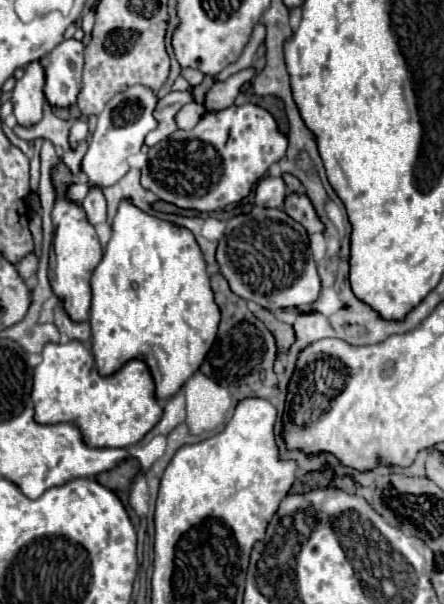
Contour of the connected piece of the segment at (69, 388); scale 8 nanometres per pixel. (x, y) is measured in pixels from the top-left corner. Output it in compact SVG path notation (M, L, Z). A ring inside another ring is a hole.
M78 340L44 346L42 362L34 370L34 386L30 398L34 402L34 420L38 424L74 422L82 432L84 444L90 448L126 448L138 444L162 416L162 406L154 398L154 382L150 370L142 360L130 360L116 374L104 378L96 370L92 352L88 352Z

